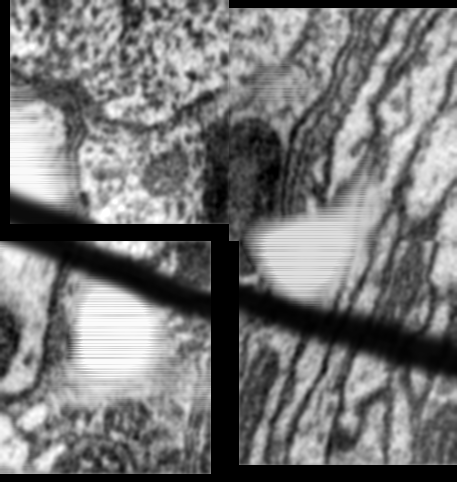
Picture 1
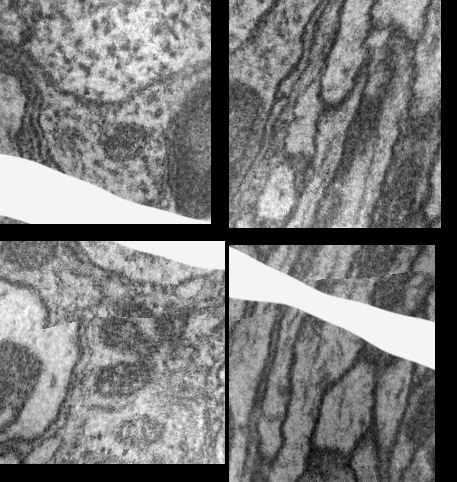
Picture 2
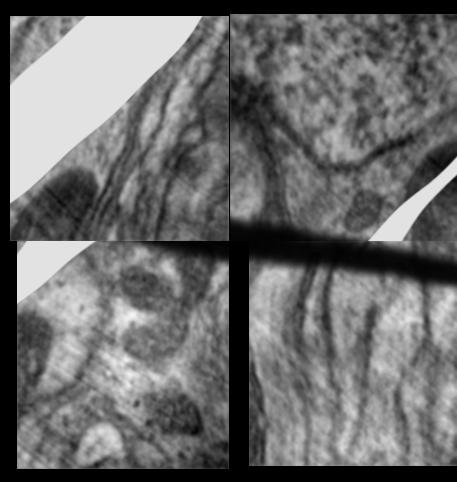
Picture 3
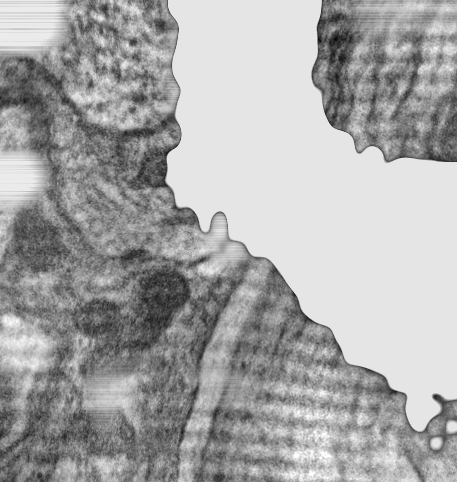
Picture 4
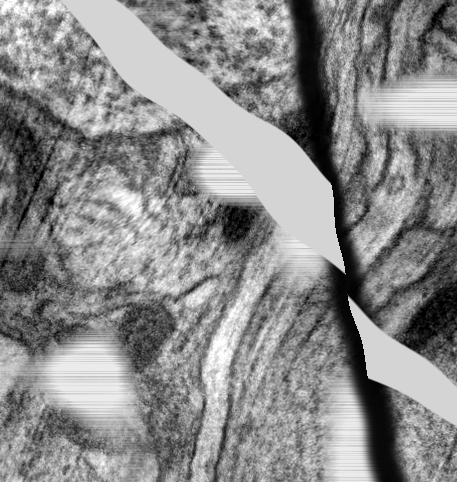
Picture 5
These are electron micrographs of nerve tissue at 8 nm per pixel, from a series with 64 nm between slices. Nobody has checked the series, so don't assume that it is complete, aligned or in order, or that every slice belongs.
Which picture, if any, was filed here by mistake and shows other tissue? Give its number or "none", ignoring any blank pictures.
none

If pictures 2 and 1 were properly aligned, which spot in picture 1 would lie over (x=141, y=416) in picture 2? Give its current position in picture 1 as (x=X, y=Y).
(x=121, y=396)

